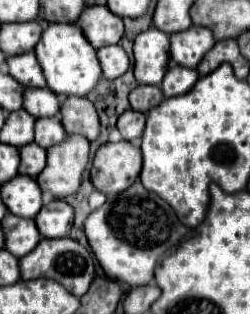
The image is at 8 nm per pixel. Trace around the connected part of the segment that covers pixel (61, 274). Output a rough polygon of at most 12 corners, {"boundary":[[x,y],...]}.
{"boundary":[[43,238],[19,258],[21,278],[53,278],[81,298],[93,252],[73,238]]}

